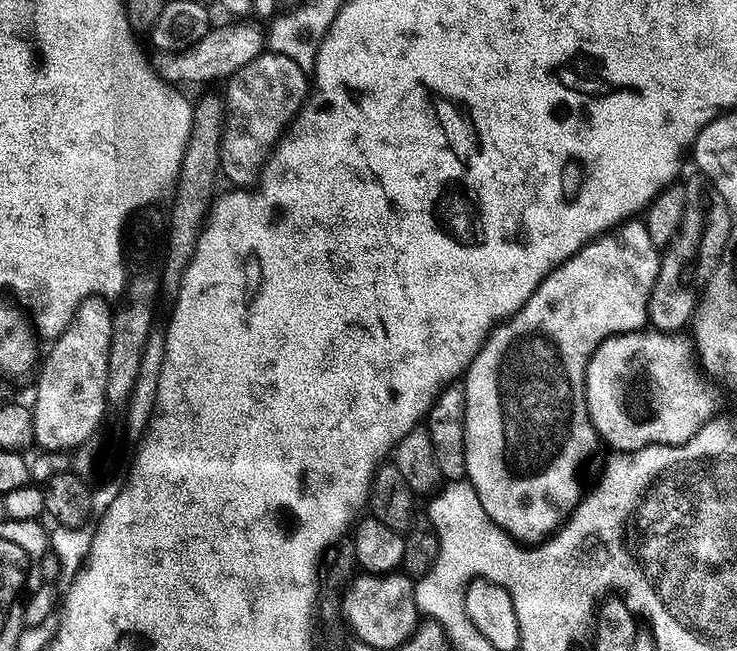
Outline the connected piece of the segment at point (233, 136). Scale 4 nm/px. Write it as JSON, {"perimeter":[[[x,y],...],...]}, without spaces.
{"perimeter":[[[261,52],[254,62],[246,62],[226,80],[226,115],[220,170],[232,186],[252,186],[260,179],[273,148],[280,143],[290,125],[299,117],[310,95],[310,76],[297,62],[280,53]]]}

